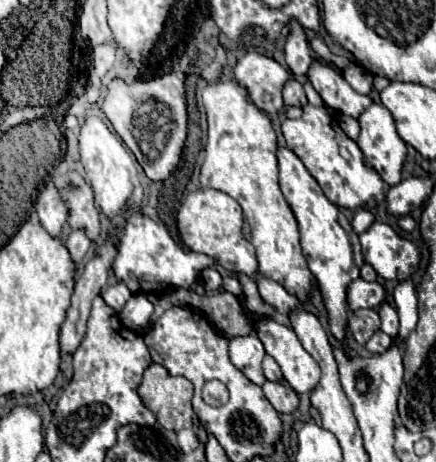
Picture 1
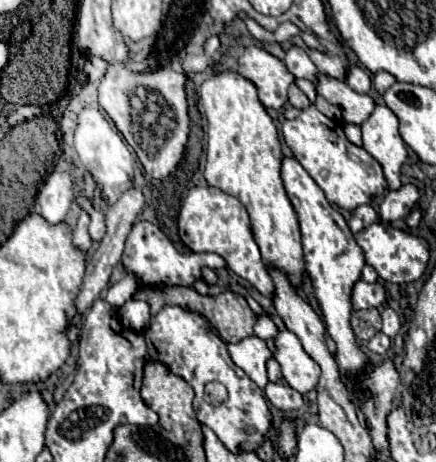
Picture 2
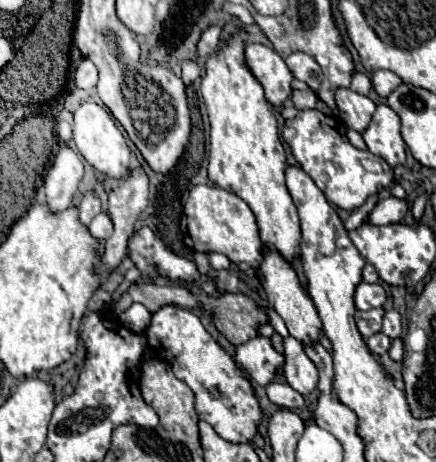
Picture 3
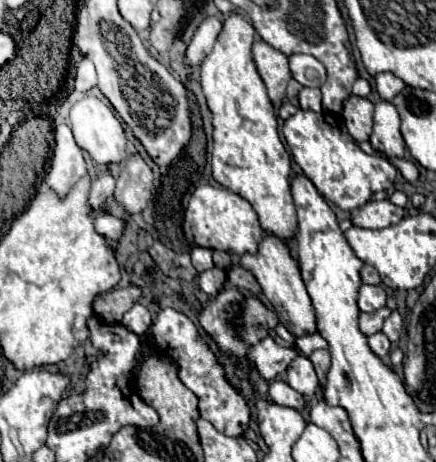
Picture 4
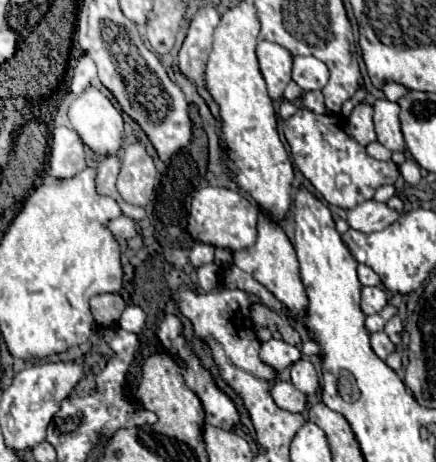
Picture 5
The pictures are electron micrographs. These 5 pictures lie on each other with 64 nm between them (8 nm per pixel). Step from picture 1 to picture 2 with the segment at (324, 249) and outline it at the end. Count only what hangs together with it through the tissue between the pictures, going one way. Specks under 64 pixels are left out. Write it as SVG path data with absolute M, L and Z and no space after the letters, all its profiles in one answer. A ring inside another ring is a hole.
M288 156L282 158L282 182L286 188L286 196L292 202L300 222L306 272L312 278L316 298L324 314L326 330L338 346L336 362L340 374L346 378L346 386L352 388L352 384L356 384L356 376L364 370L364 364L368 364L368 358L362 354L360 346L356 344L356 336L352 336L352 326L350 326L350 314L352 314L350 294L352 294L352 286L360 280L364 254L360 246L354 242L342 214L326 200L324 192L318 188L318 184L312 180L312 176L302 168L302 164L296 158L288 158Z

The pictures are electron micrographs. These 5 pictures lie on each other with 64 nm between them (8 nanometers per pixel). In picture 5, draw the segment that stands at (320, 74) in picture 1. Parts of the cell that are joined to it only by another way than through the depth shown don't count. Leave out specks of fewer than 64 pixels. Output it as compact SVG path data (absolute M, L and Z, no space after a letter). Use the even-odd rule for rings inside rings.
M360 102L358 106L354 106L354 110L348 116L348 126L350 126L350 132L352 132L354 140L360 142L362 146L376 140L374 124L372 124L372 106L370 104Z

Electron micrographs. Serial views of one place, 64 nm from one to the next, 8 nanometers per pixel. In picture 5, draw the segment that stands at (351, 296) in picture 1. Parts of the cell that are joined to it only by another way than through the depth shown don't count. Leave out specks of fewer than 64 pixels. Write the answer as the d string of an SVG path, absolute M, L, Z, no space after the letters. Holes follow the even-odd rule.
M362 288L362 312L364 314L376 314L386 306L386 294L382 288Z

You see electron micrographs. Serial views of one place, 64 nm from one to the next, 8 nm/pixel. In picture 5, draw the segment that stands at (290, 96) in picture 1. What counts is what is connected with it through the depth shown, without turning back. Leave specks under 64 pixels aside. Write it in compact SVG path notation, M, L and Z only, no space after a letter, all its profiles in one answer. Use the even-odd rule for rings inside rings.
M310 90L310 92L304 92L302 94L302 102L304 102L304 108L316 112L316 114L324 114L326 108L324 108L324 96L320 90Z

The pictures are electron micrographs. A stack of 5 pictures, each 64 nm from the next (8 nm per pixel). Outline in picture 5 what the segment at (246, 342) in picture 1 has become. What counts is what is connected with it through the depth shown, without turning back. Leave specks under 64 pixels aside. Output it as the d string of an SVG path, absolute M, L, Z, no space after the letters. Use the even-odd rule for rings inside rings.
M270 338L268 342L260 344L260 360L274 368L276 372L284 372L288 366L292 366L296 360L300 360L302 354L296 346L286 344L284 340Z

